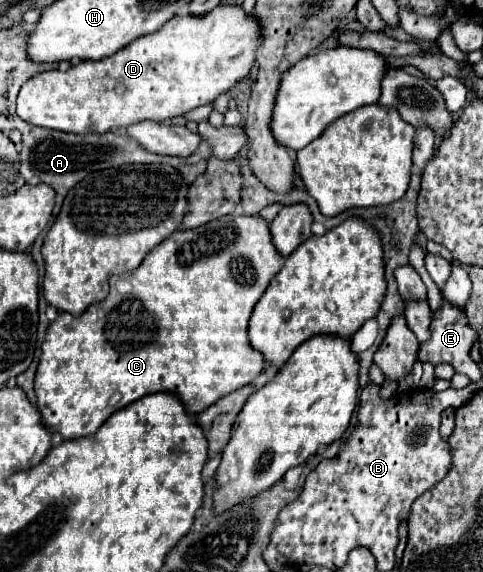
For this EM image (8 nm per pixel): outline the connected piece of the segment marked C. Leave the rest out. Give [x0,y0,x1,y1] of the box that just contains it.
[34,215,284,439]

